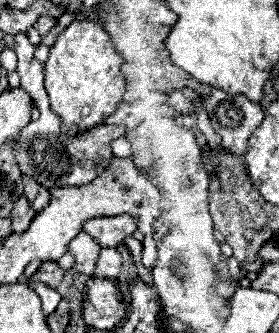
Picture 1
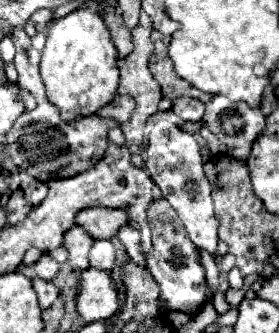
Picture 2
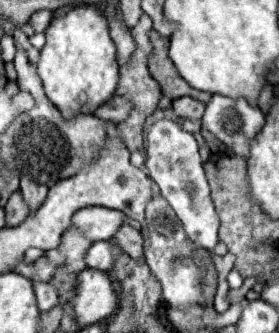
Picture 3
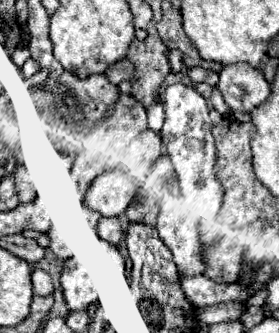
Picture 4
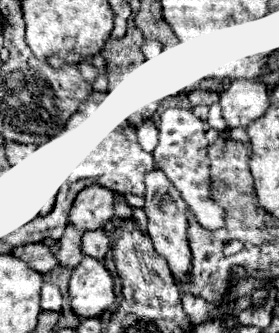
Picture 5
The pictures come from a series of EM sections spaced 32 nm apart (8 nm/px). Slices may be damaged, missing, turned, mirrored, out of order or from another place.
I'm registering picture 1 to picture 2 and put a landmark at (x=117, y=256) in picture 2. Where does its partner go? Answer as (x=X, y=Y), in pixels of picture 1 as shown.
(x=120, y=265)

